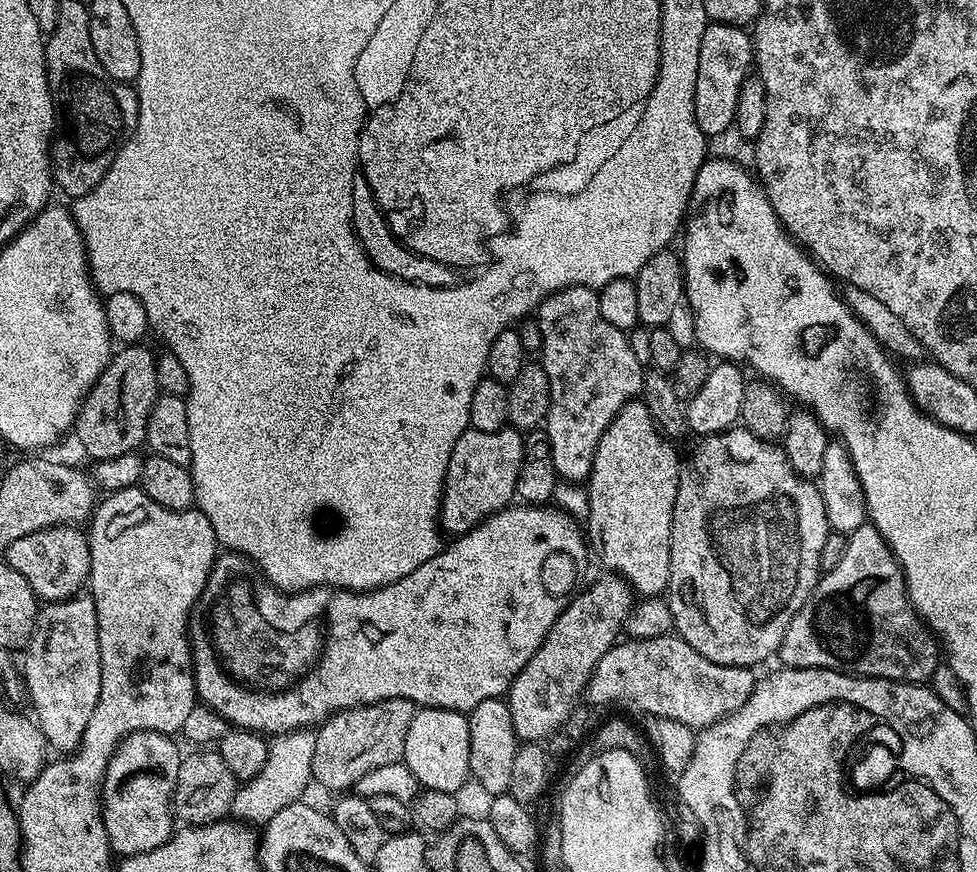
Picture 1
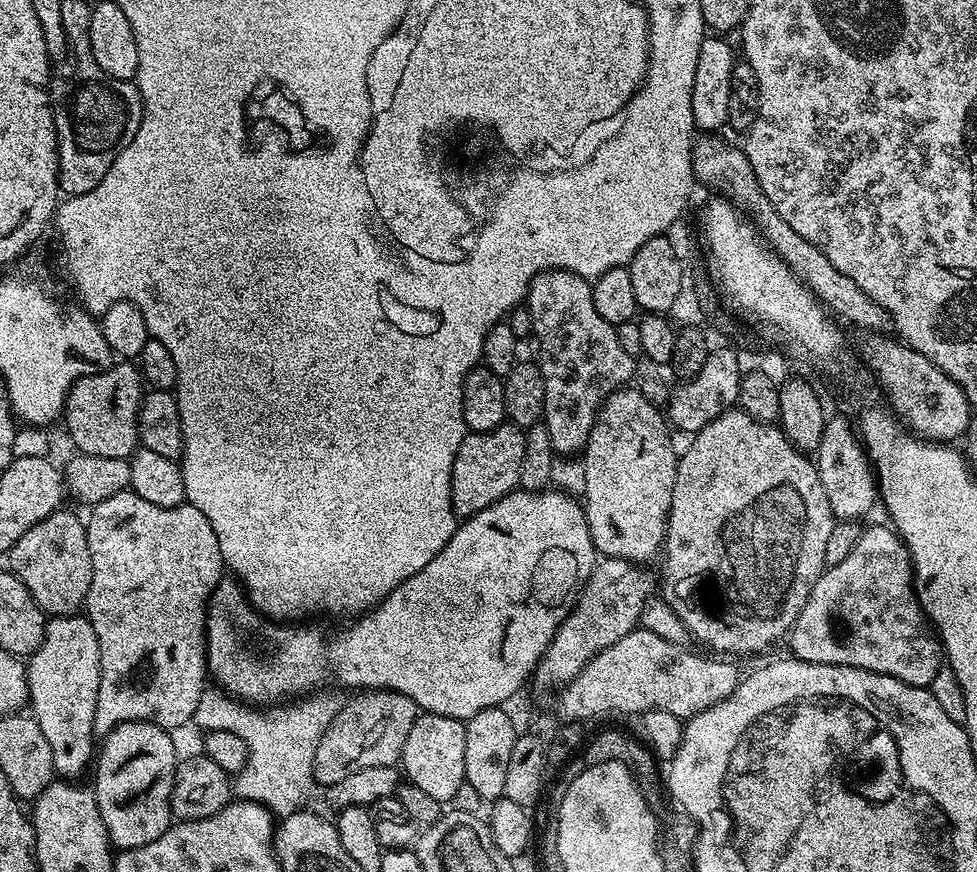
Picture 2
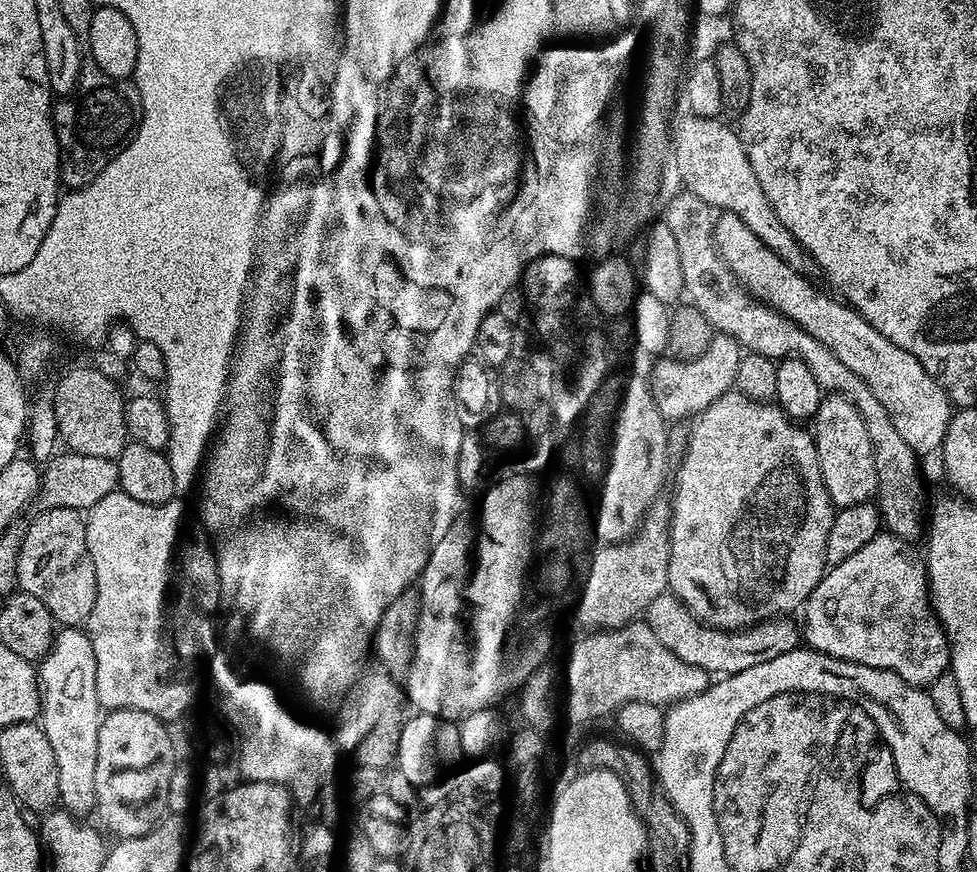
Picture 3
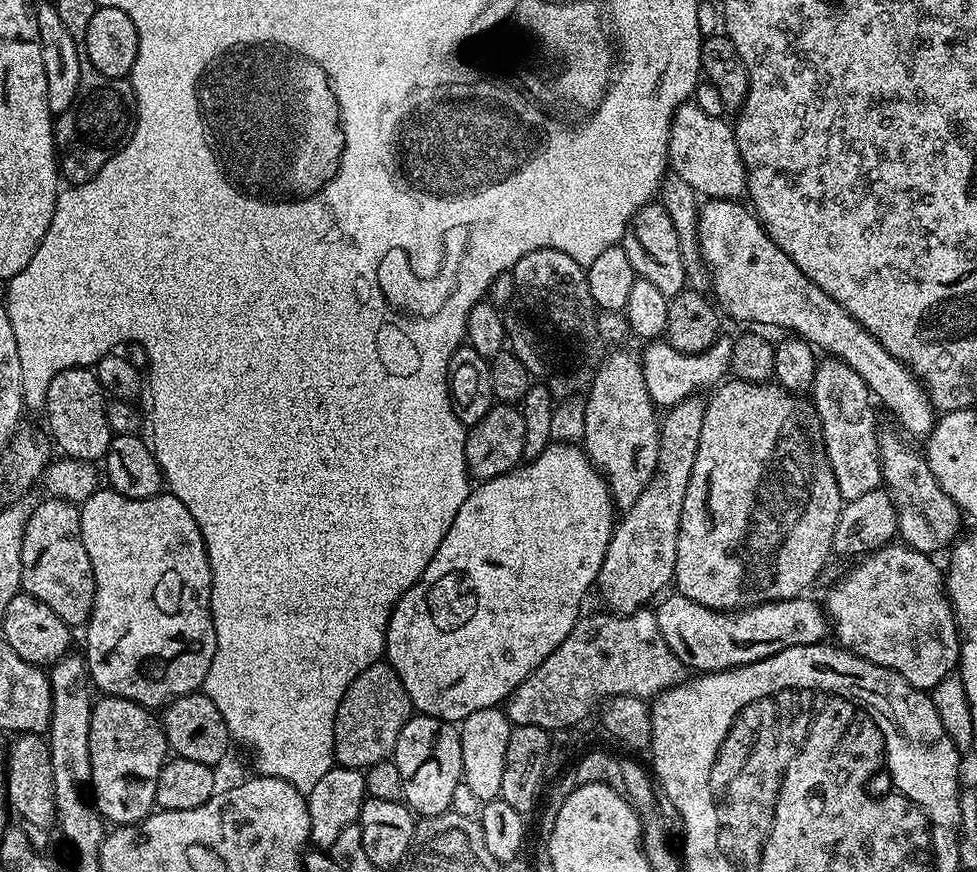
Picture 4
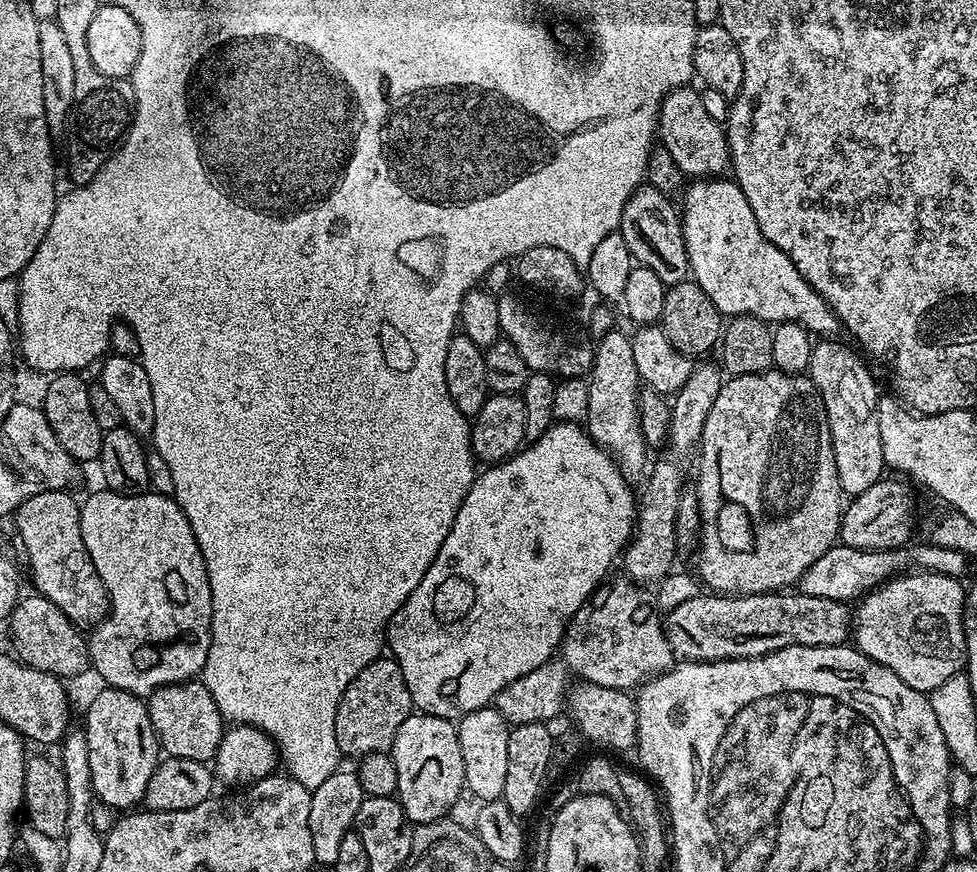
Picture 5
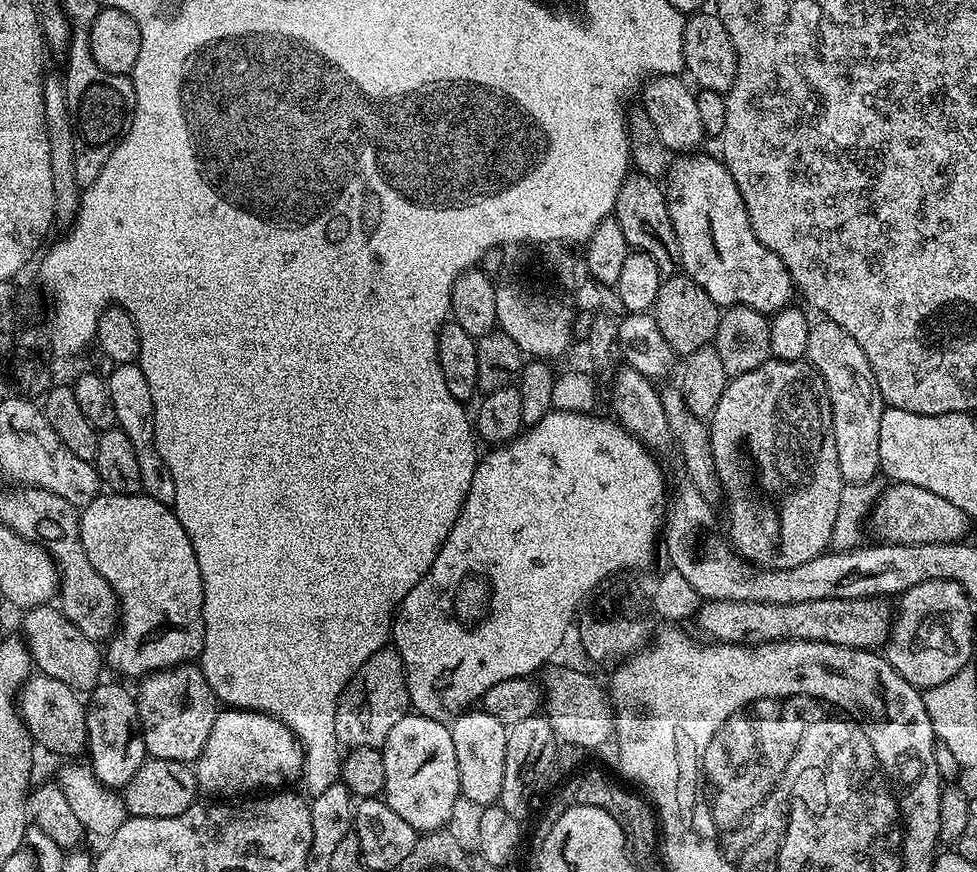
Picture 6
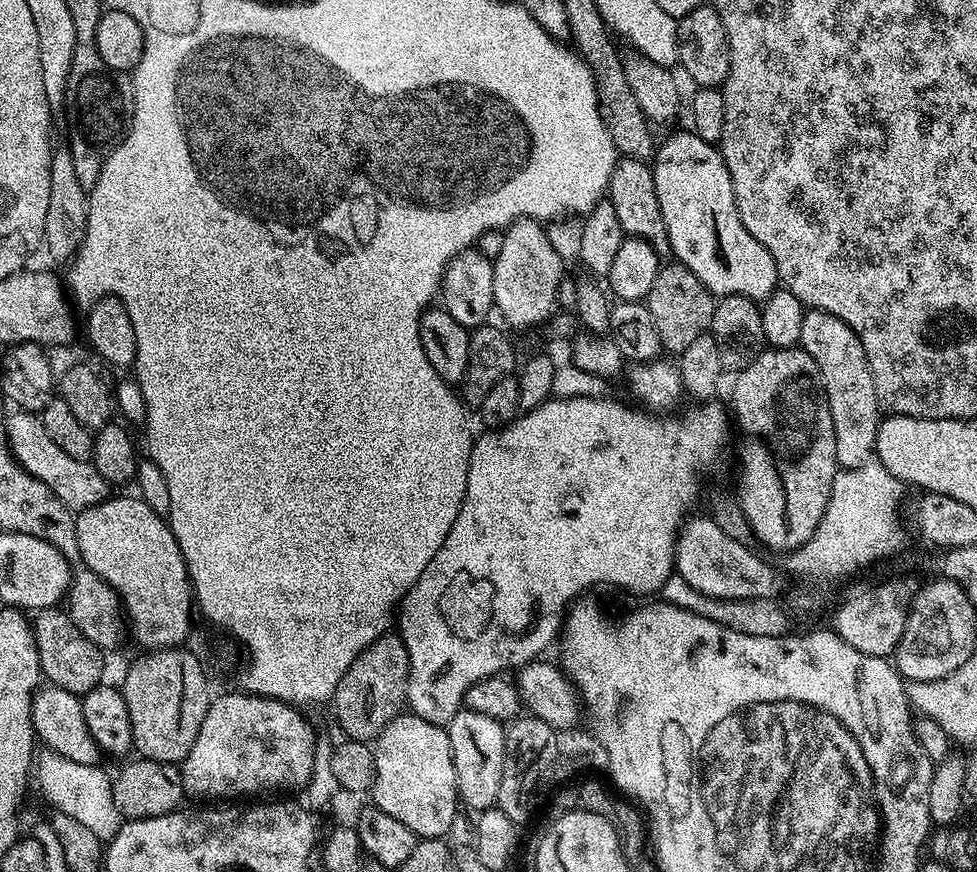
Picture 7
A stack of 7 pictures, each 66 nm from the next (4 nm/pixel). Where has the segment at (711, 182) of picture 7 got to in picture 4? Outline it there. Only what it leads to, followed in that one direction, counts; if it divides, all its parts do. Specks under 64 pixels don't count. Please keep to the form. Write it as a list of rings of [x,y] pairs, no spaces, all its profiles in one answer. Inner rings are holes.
[[[709,199],[700,210],[698,222],[700,256],[710,273],[710,288],[711,291],[716,291],[715,299],[719,307],[725,313],[728,311],[736,320],[749,320],[752,324],[769,324],[772,328],[789,328],[787,330],[789,333],[801,336],[813,348],[827,354],[831,359],[846,362],[846,366],[850,366],[854,374],[858,374],[858,378],[866,382],[873,397],[879,403],[881,400],[896,415],[895,423],[909,437],[927,437],[938,416],[923,384],[901,360],[894,358],[894,354],[886,350],[886,346],[882,346],[882,342],[875,340],[853,316],[846,314],[846,310],[842,310],[842,306],[838,306],[838,302],[834,302],[834,298],[830,298],[826,290],[814,286],[814,282],[810,282],[810,278],[806,278],[806,274],[802,274],[802,270],[794,266],[792,259],[764,231],[764,225],[760,223],[756,213],[745,205],[744,209],[742,204],[735,199]]]

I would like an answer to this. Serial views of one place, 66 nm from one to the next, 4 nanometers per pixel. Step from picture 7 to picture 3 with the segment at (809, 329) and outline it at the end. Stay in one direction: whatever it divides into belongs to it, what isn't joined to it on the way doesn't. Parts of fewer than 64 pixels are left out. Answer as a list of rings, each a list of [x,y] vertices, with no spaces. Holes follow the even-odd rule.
[[[828,394],[821,399],[814,417],[814,439],[818,450],[818,462],[822,466],[822,480],[837,509],[849,508],[855,504],[867,504],[877,495],[874,446],[866,430],[866,422],[851,400],[843,394]]]

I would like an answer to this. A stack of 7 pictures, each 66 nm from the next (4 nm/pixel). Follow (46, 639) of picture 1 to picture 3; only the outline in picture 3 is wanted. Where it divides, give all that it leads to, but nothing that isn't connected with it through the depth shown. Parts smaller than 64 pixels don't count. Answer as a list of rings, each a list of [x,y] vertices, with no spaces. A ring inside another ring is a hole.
[[[64,626],[55,633],[52,649],[44,655],[38,664],[40,682],[40,714],[38,723],[43,728],[50,747],[54,750],[54,759],[58,762],[59,803],[63,811],[71,812],[73,817],[92,816],[96,810],[94,794],[94,773],[98,767],[98,730],[102,719],[102,709],[98,702],[98,682],[94,666],[94,646],[90,646],[87,631],[80,626]]]

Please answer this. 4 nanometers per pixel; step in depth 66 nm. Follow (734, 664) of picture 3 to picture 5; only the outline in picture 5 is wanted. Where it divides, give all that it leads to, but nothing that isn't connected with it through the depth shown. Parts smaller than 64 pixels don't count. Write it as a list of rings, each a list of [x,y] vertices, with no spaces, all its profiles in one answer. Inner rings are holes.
[[[799,590],[763,592],[753,596],[693,594],[689,601],[666,613],[664,633],[681,661],[745,660],[765,656],[786,646],[847,645],[852,631],[852,612],[842,600],[814,598]]]

